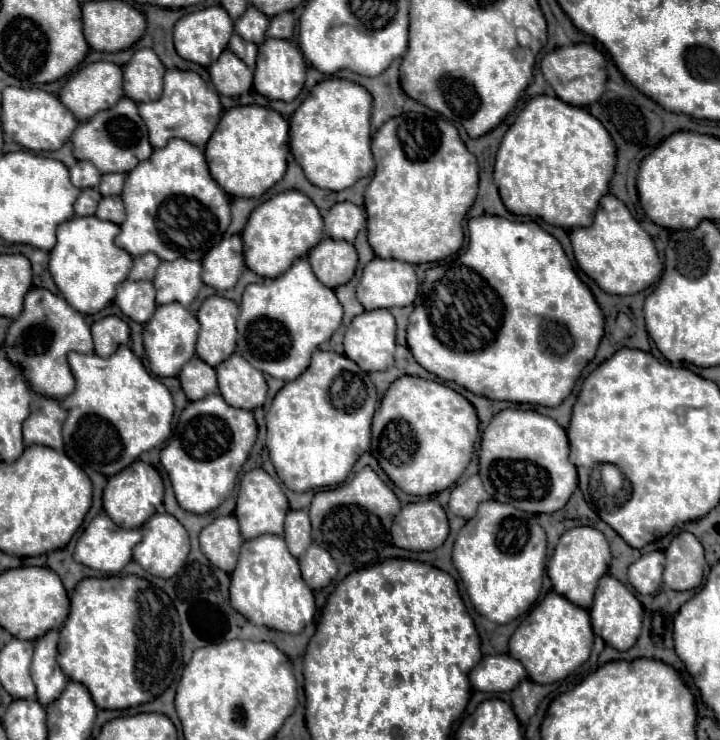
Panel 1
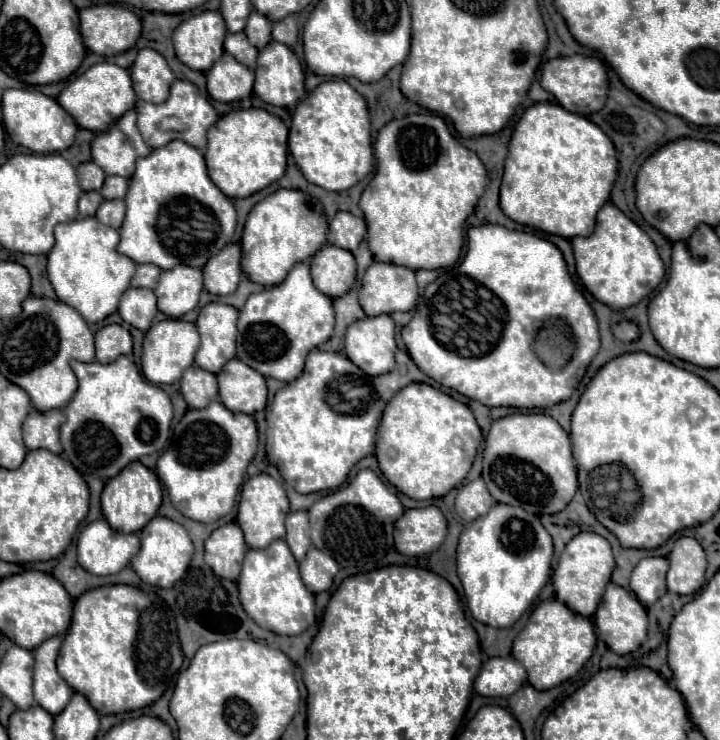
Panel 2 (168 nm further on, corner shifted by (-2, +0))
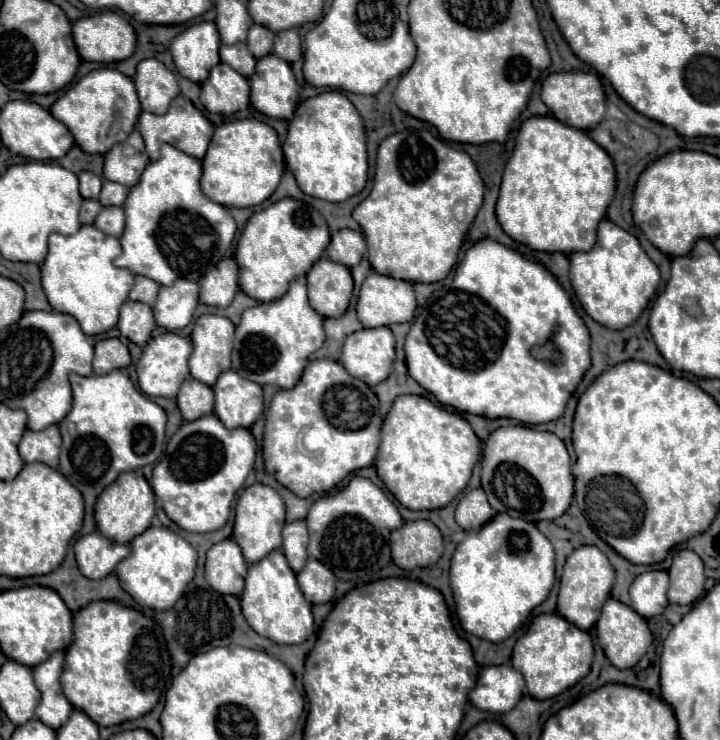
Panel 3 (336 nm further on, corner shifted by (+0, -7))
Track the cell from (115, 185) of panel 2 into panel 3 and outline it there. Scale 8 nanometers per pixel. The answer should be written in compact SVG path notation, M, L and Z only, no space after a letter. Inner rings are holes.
M103 181L103 189L101 189L101 195L99 195L99 203L109 207L109 205L123 205L125 197L127 197L127 187L121 185L121 183L115 183L115 181Z

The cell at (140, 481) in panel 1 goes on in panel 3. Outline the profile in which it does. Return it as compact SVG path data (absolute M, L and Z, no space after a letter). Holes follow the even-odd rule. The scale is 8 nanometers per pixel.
M141 471L121 473L121 477L117 477L117 481L99 495L95 505L95 523L99 533L117 543L129 543L133 537L141 535L151 525L153 515L155 515L155 495Z

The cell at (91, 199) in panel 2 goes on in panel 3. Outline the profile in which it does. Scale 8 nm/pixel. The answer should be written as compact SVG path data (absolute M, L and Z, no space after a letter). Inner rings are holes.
M85 199L83 205L81 205L81 213L79 213L79 219L83 225L91 225L97 217L97 213L101 211L101 203L95 201L95 199Z

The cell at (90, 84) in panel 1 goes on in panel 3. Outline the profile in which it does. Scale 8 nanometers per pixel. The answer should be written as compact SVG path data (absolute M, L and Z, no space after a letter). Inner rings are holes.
M95 69L81 77L63 97L59 97L51 107L53 117L57 117L73 133L75 145L85 153L105 155L115 143L121 143L135 129L141 105L137 101L137 91L133 81L119 73L117 69Z

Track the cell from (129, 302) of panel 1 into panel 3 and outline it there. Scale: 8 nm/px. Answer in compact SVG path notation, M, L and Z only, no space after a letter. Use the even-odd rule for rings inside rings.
M125 301L121 305L121 319L119 319L117 327L123 337L127 337L129 341L143 347L149 341L151 331L155 329L153 309L145 303Z

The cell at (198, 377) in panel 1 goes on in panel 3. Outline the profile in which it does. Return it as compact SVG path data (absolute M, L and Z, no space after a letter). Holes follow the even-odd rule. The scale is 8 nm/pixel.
M187 379L177 395L177 405L185 421L213 413L213 391L197 379Z

